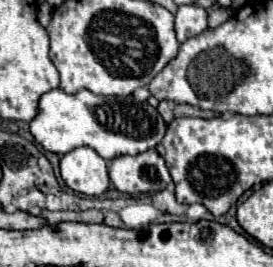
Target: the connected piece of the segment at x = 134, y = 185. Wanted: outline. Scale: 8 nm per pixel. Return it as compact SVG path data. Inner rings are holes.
M156 149L138 153L138 155L120 155L108 161L110 183L120 193L142 195L156 193L168 187L172 181L170 171L164 159L156 153Z

